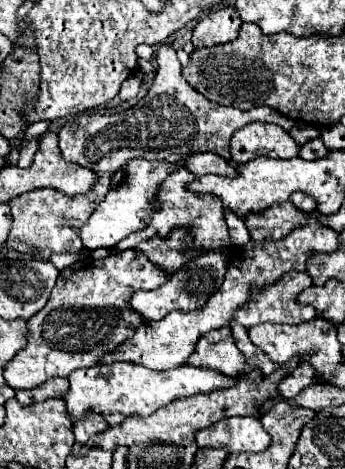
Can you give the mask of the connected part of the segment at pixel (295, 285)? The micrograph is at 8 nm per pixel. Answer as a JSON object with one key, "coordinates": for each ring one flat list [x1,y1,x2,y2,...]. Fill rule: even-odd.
{"coordinates":[[290,271,288,275,284,275,284,279,280,279,280,283,276,283,268,291,264,291,264,295,254,295,254,299,250,299,246,303,246,307,242,307,240,311,236,312,234,319,246,329,264,322,298,325,304,321,310,321,316,317,316,309,312,305,298,303,298,295,300,295,300,291,304,291,312,285,314,283,306,273]]}

